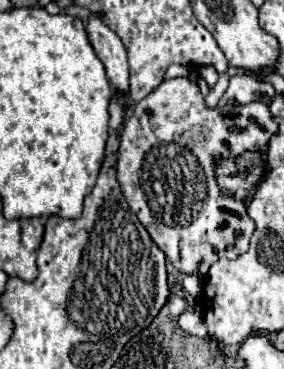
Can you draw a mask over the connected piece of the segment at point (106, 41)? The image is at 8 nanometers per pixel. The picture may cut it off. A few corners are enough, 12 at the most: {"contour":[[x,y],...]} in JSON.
{"contour":[[99,17],[87,23],[113,91],[129,93],[125,45]]}

